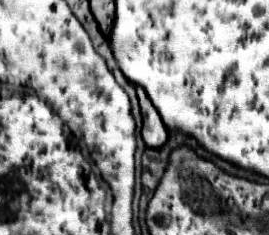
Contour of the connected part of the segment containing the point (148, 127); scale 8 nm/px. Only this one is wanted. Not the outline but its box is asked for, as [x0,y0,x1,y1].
[136,86,168,148]

